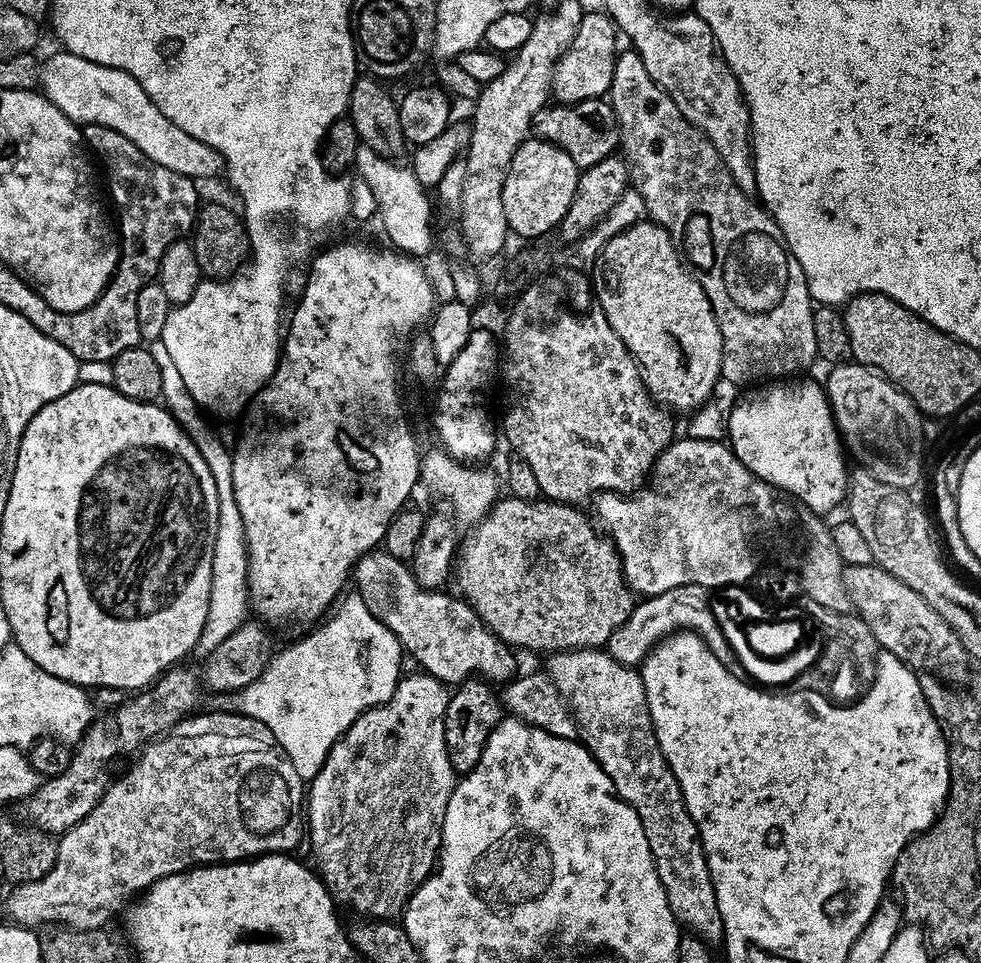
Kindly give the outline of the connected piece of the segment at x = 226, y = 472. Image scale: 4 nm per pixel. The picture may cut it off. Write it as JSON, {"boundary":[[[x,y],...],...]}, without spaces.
{"boundary":[[[152,340],[147,343],[147,349],[152,354],[160,370],[161,401],[169,415],[177,425],[184,429],[189,441],[193,442],[201,456],[205,458],[209,473],[218,474],[218,484],[214,486],[214,505],[218,508],[218,532],[214,543],[212,558],[212,583],[210,585],[209,614],[206,616],[205,626],[198,635],[195,655],[200,658],[208,657],[216,646],[226,641],[226,638],[238,630],[250,612],[248,602],[248,543],[244,541],[244,527],[242,514],[238,514],[238,504],[234,502],[234,484],[232,474],[232,457],[229,451],[224,451],[223,442],[208,428],[205,420],[200,416],[201,409],[189,391],[186,390],[177,366],[171,361],[167,353],[164,340]]]}

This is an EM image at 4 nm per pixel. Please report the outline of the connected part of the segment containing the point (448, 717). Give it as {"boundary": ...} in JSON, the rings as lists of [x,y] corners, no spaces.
{"boundary":[[[468,678],[448,697],[444,715],[444,737],[448,761],[453,772],[457,774],[467,774],[474,766],[478,766],[482,750],[486,750],[486,742],[500,725],[500,721],[505,719],[506,709],[501,697],[492,688],[495,687],[483,679]]]}

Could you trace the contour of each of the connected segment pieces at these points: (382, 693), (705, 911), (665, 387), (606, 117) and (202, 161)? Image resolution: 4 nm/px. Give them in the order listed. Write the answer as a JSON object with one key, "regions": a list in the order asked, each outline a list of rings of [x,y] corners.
{"regions":[[[[353,598],[342,604],[335,609],[336,616],[329,615],[323,623],[313,627],[305,640],[290,645],[285,652],[277,651],[256,681],[240,692],[221,695],[218,700],[221,709],[238,712],[265,724],[290,758],[294,770],[298,770],[298,778],[305,782],[312,781],[322,770],[332,745],[346,729],[368,709],[385,704],[402,679],[402,649],[395,634],[368,609],[364,600]]],[[[574,648],[571,652],[553,652],[547,660],[547,674],[563,694],[565,705],[570,709],[583,739],[587,741],[588,751],[612,780],[616,795],[635,810],[646,830],[646,842],[650,842],[652,857],[656,859],[658,878],[662,878],[670,910],[691,935],[700,937],[709,945],[719,945],[724,939],[724,923],[718,910],[718,898],[714,894],[714,882],[710,878],[704,844],[694,818],[688,813],[682,790],[660,752],[660,743],[656,740],[656,731],[648,713],[643,675],[635,667],[621,664],[604,648]]],[[[651,222],[632,224],[622,229],[617,236],[610,237],[596,256],[596,265],[590,271],[590,281],[599,311],[603,312],[614,334],[622,338],[640,365],[644,387],[658,396],[660,392],[659,399],[668,400],[669,409],[677,408],[685,414],[699,409],[707,401],[704,399],[715,390],[716,380],[721,379],[722,334],[718,330],[718,313],[712,309],[712,297],[702,290],[683,257],[672,245],[670,234],[665,228]]],[[[607,99],[583,100],[577,104],[549,103],[533,116],[531,135],[545,140],[570,154],[577,168],[583,170],[613,155],[620,144],[620,123]]],[[[67,50],[59,51],[48,61],[43,61],[38,84],[50,103],[58,106],[58,110],[77,125],[101,124],[110,130],[118,130],[118,134],[130,138],[130,142],[134,142],[134,146],[138,146],[138,150],[158,166],[166,166],[166,170],[174,170],[197,182],[218,175],[220,168],[225,167],[220,153],[186,134],[186,130],[174,126],[174,122],[154,106],[146,90],[142,90],[126,70],[95,64]]]]}

